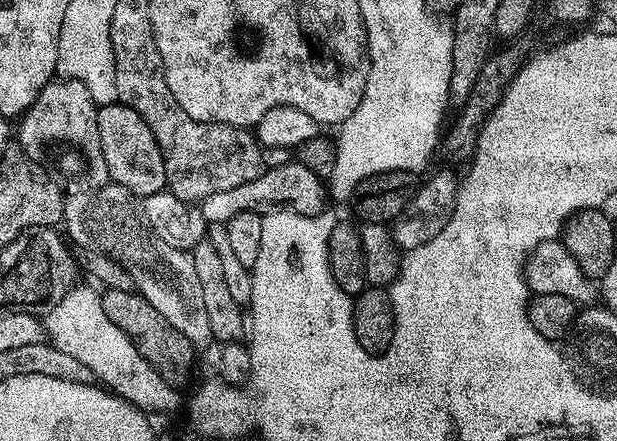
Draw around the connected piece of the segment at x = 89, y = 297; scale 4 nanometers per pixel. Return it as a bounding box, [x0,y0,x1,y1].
[44,286,179,411]

